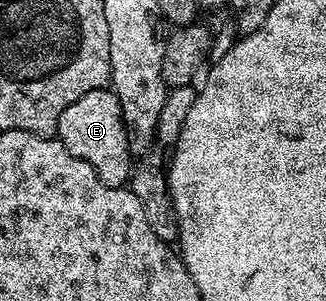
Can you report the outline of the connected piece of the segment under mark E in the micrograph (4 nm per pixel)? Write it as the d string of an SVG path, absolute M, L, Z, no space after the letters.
M102 89L83 93L79 101L67 105L63 109L63 117L59 117L56 138L79 161L87 161L91 169L111 188L126 186L132 176L133 154L129 150L129 138L126 137L125 122L122 119L122 106L111 89Z

